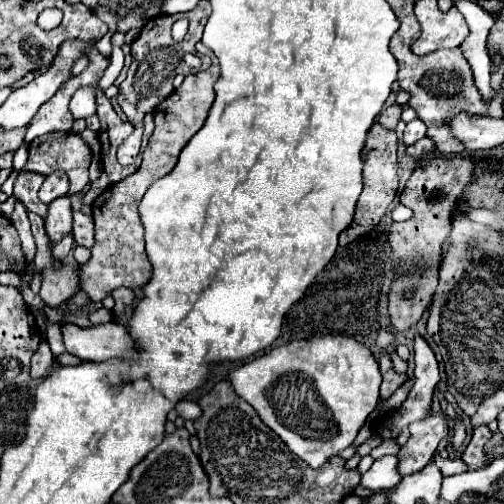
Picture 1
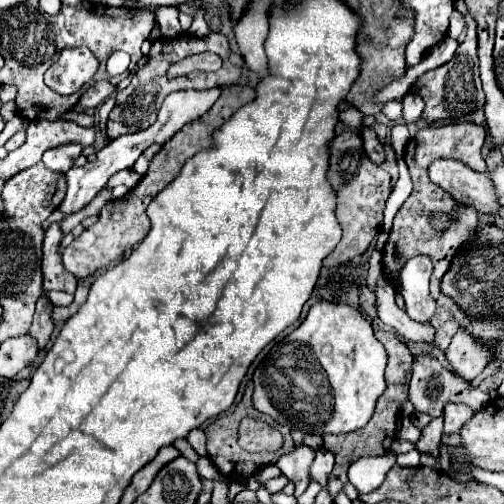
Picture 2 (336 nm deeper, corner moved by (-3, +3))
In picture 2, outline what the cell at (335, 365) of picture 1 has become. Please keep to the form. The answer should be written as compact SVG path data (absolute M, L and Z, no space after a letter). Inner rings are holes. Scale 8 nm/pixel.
M317 302L311 306L303 324L279 340L255 368L253 408L271 416L277 424L297 428L303 434L347 434L363 428L373 416L375 404L385 392L385 366L385 348L375 338L369 320L359 310L347 304Z

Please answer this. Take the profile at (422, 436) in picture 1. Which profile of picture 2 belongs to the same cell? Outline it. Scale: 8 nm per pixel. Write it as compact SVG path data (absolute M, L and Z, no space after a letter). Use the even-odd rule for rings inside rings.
M415 356L415 364L413 364L413 376L411 376L411 384L409 384L409 392L411 392L411 402L415 406L417 412L425 412L431 418L437 418L443 414L443 406L447 402L463 403L469 406L474 413L481 412L487 404L489 404L489 396L483 390L467 390L469 384L461 382L447 366L443 366L437 358L433 356Z

